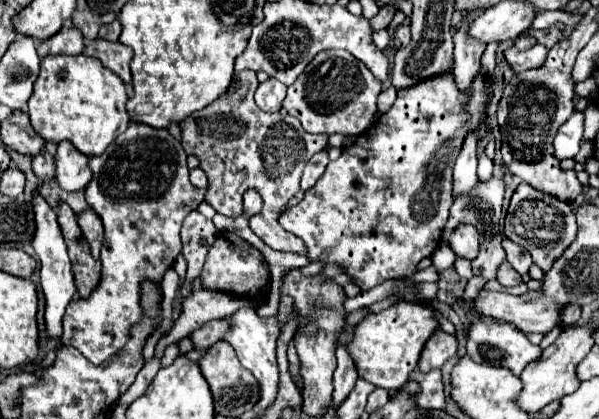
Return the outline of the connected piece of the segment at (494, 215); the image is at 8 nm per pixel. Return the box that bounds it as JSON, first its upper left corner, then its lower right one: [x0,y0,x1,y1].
[441,178,506,280]

